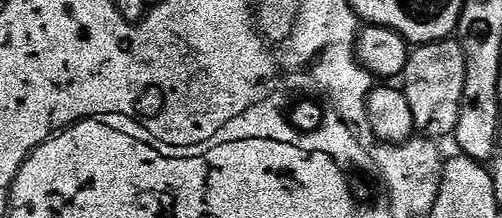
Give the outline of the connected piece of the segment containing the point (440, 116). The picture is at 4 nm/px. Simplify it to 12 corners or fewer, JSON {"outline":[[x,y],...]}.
{"outline":[[420,45],[401,78],[416,134],[450,138],[461,115],[465,51]]}

